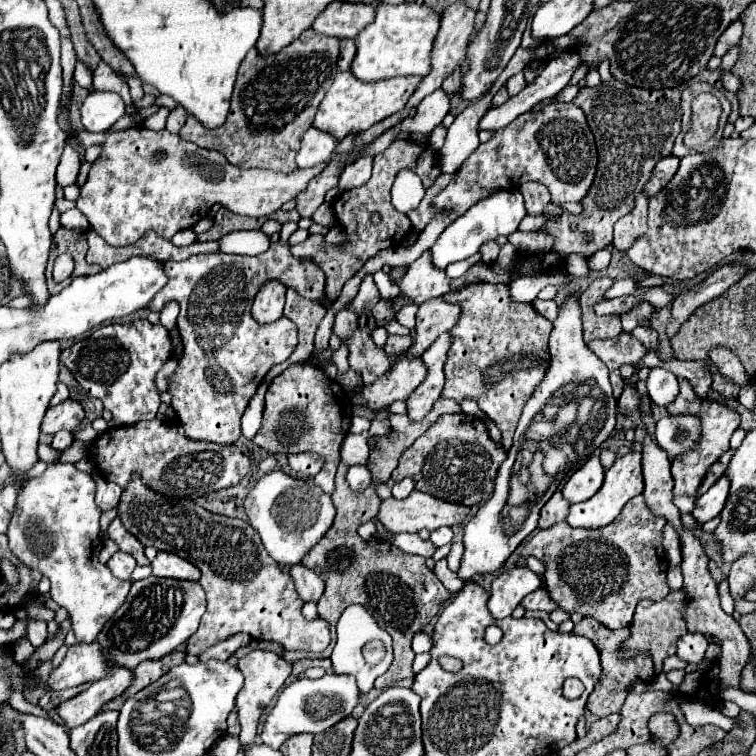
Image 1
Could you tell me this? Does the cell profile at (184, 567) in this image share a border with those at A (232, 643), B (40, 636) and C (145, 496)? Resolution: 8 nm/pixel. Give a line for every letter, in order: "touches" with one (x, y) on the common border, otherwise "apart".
A: apart
B: apart
C: touches (185, 559)

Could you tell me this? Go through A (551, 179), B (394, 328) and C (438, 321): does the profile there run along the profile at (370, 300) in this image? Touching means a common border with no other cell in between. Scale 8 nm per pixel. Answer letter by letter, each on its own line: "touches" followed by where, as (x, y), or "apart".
A: touches (358, 286)
B: apart
C: apart

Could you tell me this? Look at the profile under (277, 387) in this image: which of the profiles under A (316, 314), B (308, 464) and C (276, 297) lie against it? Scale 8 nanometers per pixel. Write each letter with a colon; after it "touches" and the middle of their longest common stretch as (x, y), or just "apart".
A: touches (286, 368)
B: touches (306, 451)
C: apart

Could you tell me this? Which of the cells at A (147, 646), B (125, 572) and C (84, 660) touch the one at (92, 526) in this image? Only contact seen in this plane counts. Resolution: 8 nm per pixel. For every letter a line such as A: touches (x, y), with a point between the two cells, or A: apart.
A: touches (115, 611)
B: touches (114, 575)
C: touches (87, 643)

